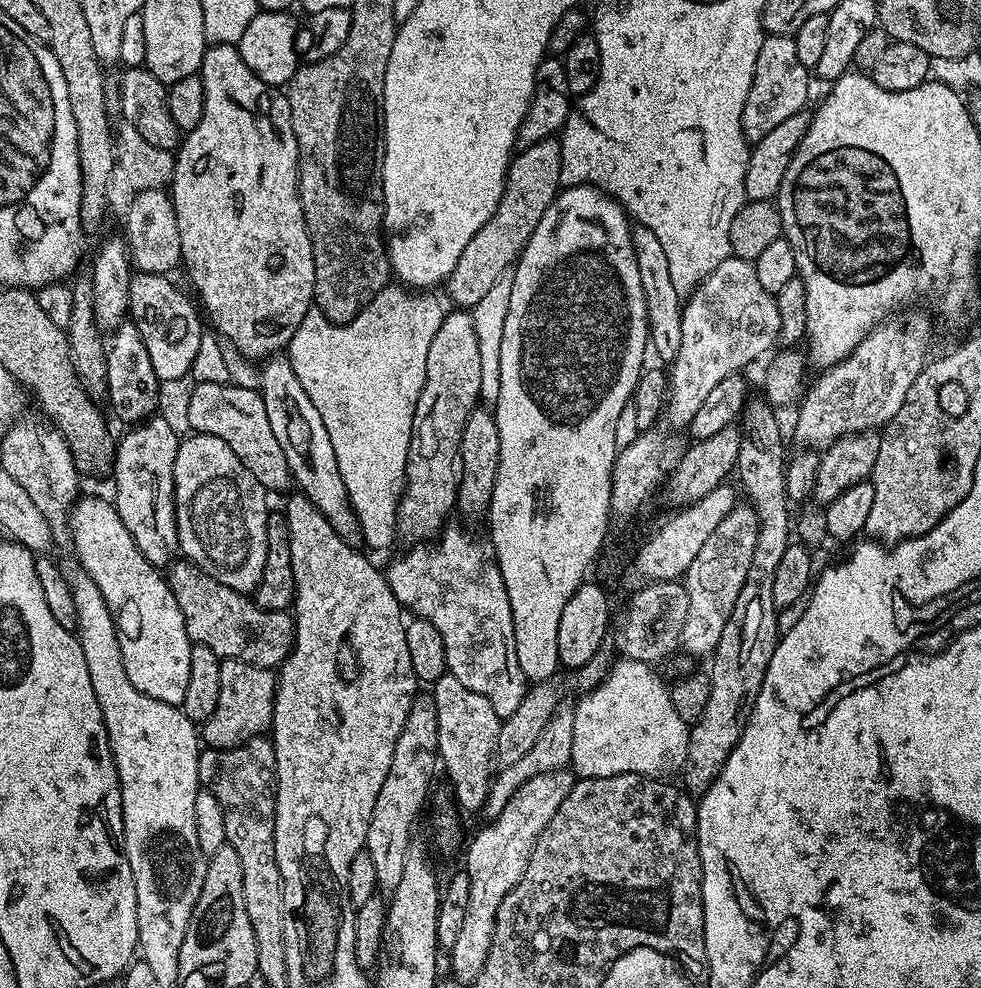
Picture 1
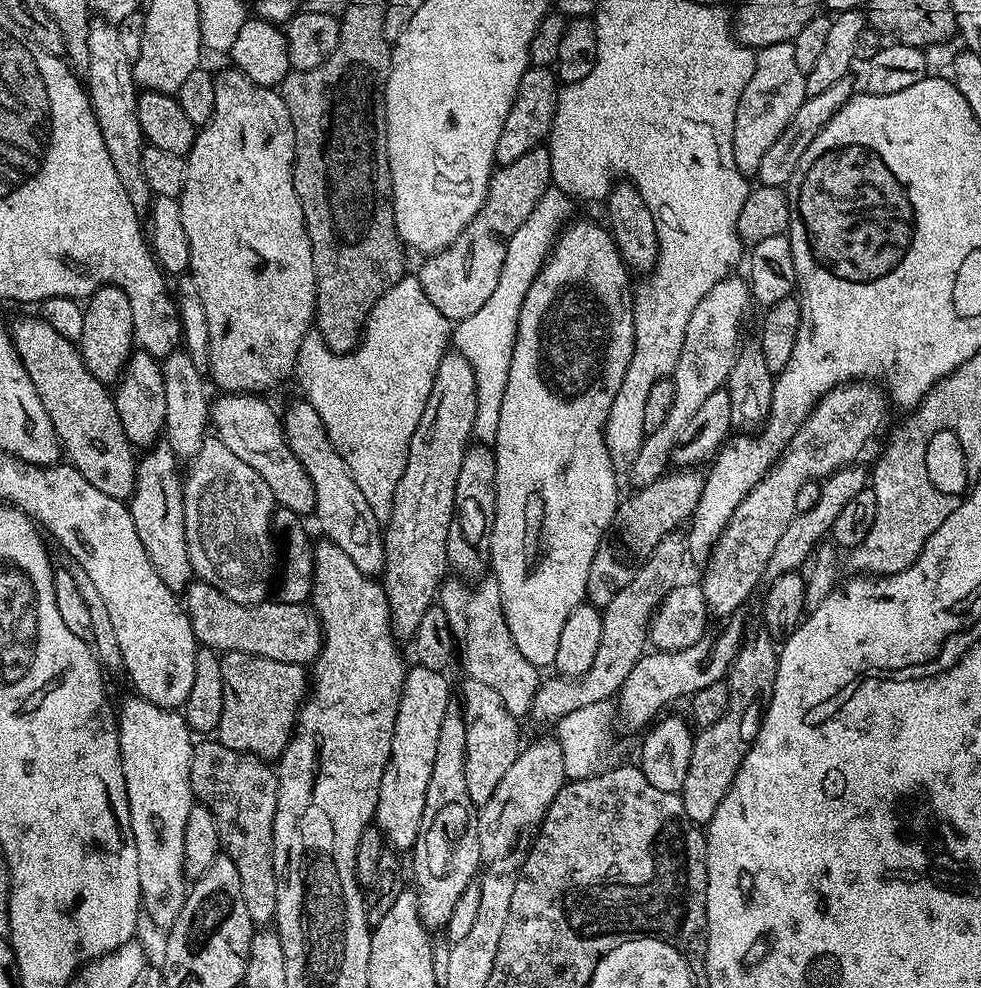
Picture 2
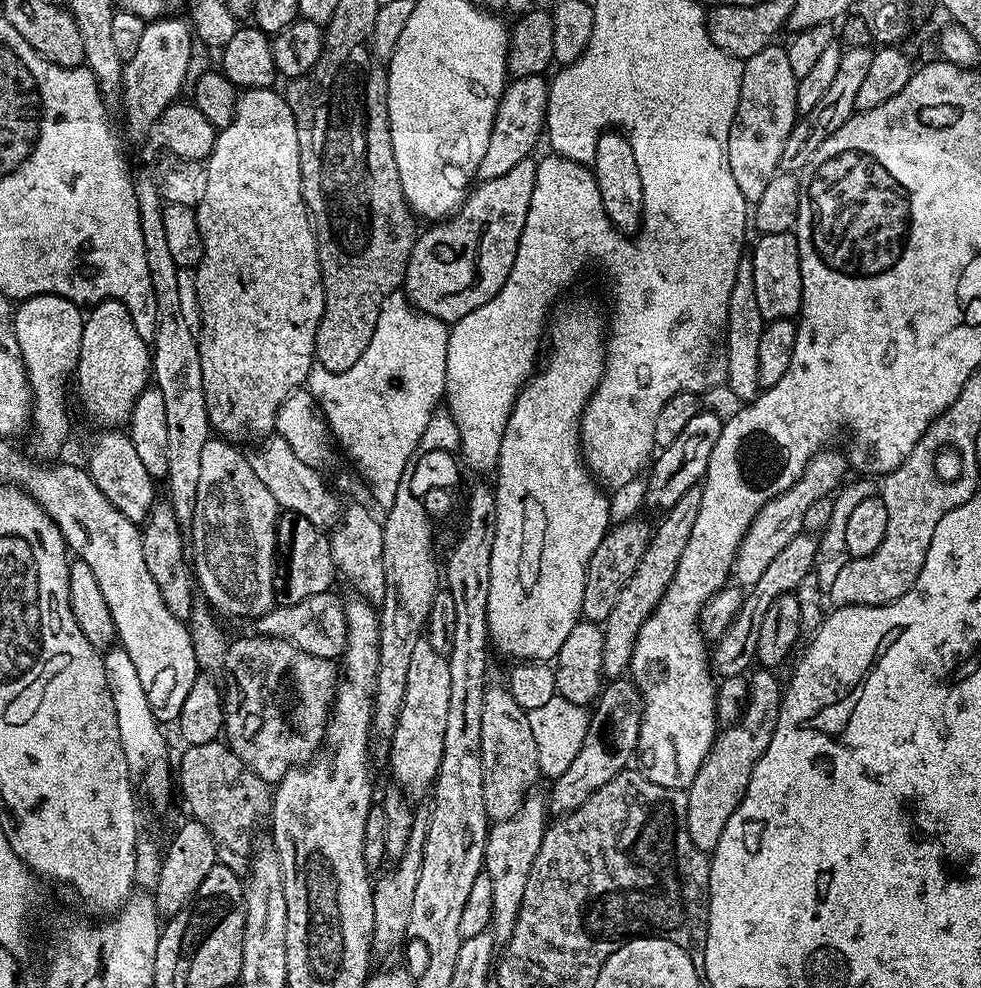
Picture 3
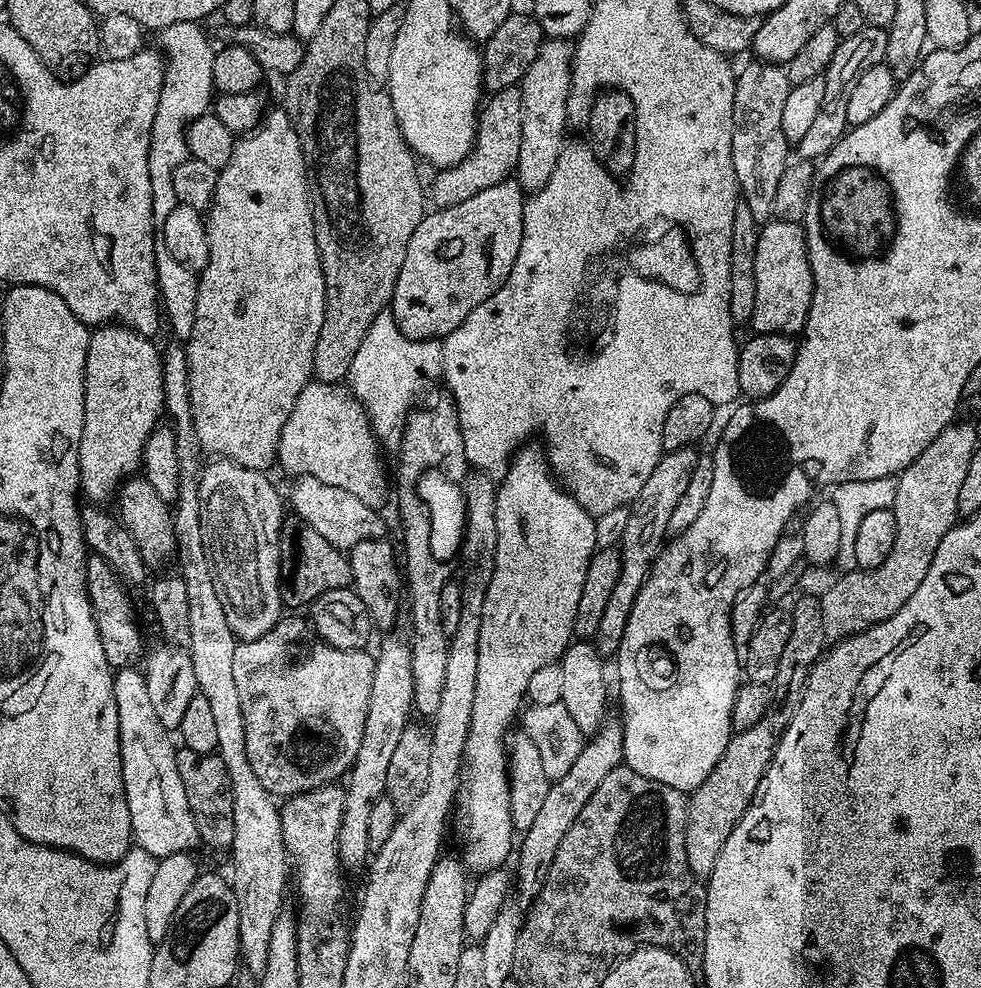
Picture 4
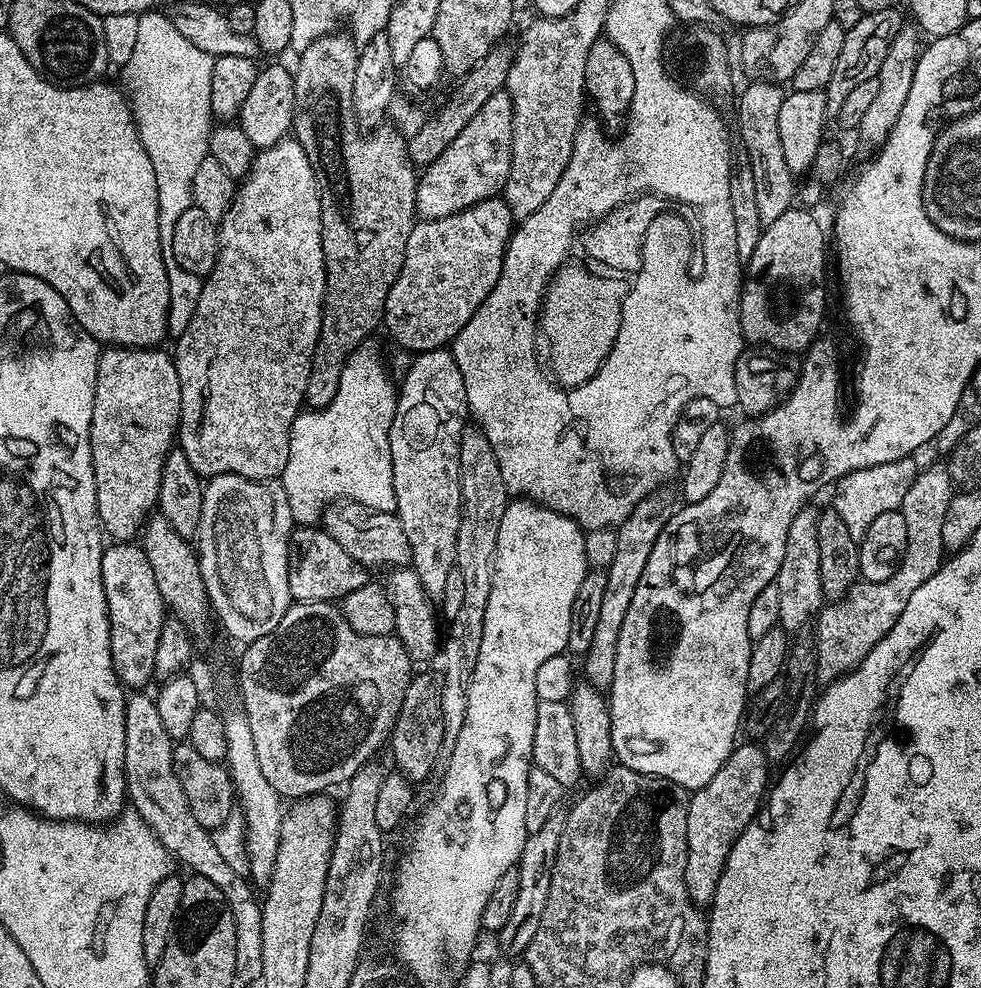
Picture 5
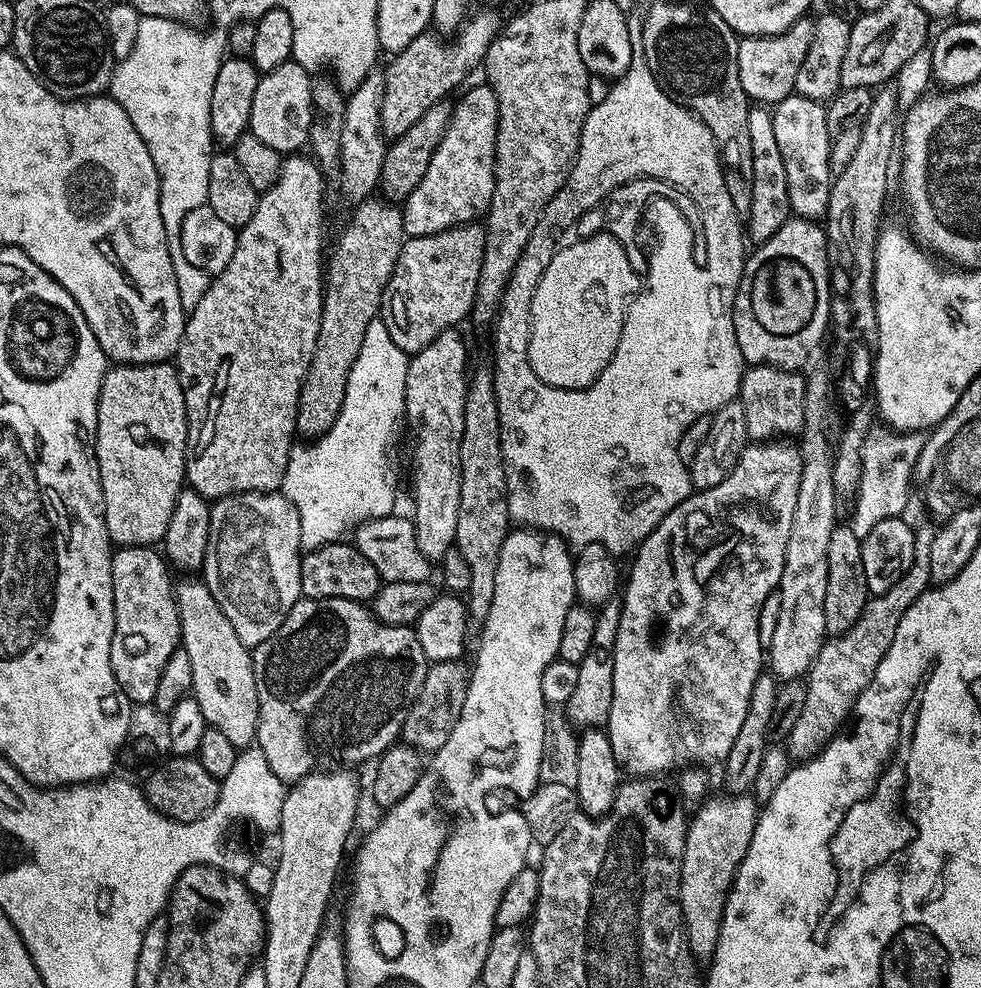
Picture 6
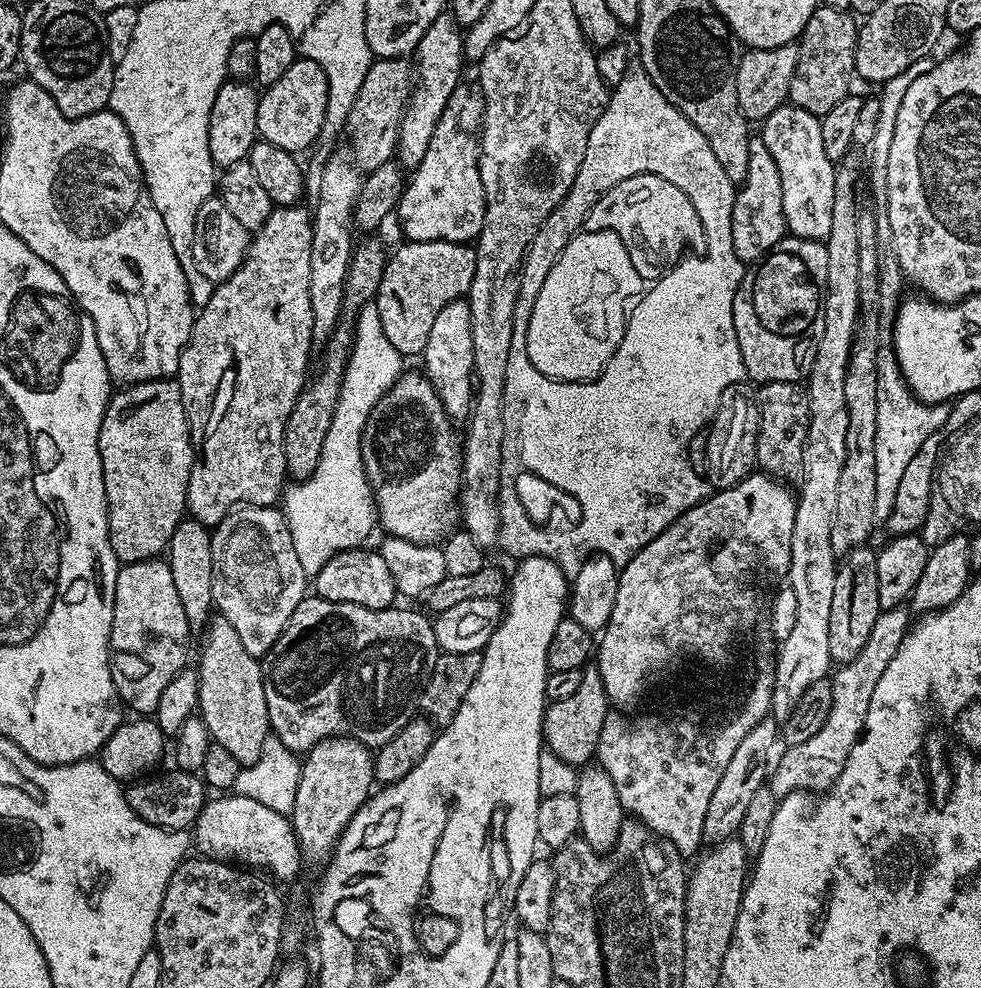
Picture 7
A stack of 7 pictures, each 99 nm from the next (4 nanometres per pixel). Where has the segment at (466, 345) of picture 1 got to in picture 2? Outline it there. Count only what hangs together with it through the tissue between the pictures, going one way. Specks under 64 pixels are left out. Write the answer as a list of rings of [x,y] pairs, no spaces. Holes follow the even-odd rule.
[[[449,350],[442,362],[438,362],[438,374],[434,374],[434,386],[430,386],[430,398],[426,398],[426,410],[422,410],[418,430],[410,438],[406,470],[402,470],[398,490],[394,490],[394,510],[390,510],[390,518],[382,528],[382,583],[392,615],[392,635],[397,641],[411,641],[418,622],[422,622],[422,614],[433,607],[440,585],[449,575],[446,534],[450,534],[458,470],[462,470],[462,458],[473,439],[475,413],[474,370],[460,352]]]

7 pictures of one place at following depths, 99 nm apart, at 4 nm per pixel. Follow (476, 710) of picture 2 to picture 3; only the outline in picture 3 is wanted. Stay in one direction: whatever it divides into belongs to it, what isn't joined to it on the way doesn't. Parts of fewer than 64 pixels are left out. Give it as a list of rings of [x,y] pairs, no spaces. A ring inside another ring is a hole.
[[[485,687],[482,702],[482,766],[484,767],[484,781],[482,782],[482,802],[486,802],[486,810],[493,821],[510,820],[528,799],[536,779],[541,779],[539,768],[538,747],[534,742],[533,731],[530,730],[530,718],[518,702],[509,694],[507,687]]]

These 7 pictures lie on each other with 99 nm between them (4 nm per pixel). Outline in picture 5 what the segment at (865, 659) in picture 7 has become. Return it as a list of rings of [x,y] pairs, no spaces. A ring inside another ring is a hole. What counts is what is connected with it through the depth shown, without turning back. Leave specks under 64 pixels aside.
[[[924,468],[917,475],[913,485],[906,492],[899,512],[906,518],[906,550],[904,559],[886,582],[870,582],[861,579],[848,593],[835,602],[828,602],[821,607],[815,621],[816,656],[814,655],[814,676],[823,682],[839,680],[859,666],[890,634],[894,622],[902,618],[910,594],[915,594],[918,586],[940,569],[946,559],[946,549],[942,542],[942,525],[946,519],[946,506],[950,506],[954,495],[954,485],[947,471],[940,468]]]

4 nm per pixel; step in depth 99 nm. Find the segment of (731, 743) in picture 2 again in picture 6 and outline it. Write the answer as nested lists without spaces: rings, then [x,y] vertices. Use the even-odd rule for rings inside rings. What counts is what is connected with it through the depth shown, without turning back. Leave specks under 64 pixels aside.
[[[752,794],[709,795],[691,813],[680,871],[680,909],[684,919],[686,948],[697,961],[711,961],[722,930],[722,914],[728,891],[736,877],[750,838],[756,829],[758,803]]]

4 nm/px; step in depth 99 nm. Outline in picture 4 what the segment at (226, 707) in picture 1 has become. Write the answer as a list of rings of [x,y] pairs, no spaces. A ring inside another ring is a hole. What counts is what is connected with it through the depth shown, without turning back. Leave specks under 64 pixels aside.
[[[288,614],[279,620],[262,638],[241,640],[234,650],[234,682],[238,689],[238,702],[242,702],[242,722],[246,726],[246,758],[258,774],[258,782],[277,798],[297,796],[326,784],[339,781],[351,769],[354,758],[358,758],[358,746],[362,746],[362,730],[366,730],[366,712],[370,706],[370,688],[374,683],[376,662],[373,653],[368,650],[338,650],[319,639],[309,621],[300,614]]]

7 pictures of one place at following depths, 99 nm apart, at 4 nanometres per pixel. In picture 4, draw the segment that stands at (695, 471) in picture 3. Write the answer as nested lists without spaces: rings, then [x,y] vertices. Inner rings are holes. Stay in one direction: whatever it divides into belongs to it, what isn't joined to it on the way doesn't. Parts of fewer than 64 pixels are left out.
[[[679,448],[677,452],[665,452],[658,466],[654,466],[654,474],[646,478],[646,486],[642,486],[635,500],[628,508],[630,518],[626,521],[626,530],[622,530],[622,538],[618,545],[620,553],[620,573],[618,583],[610,594],[606,611],[602,614],[602,622],[598,626],[594,643],[601,657],[615,657],[620,648],[622,634],[626,634],[626,622],[630,618],[630,610],[634,610],[634,598],[638,598],[638,590],[642,590],[644,579],[652,569],[652,563],[660,555],[669,535],[670,518],[674,514],[674,506],[682,499],[686,486],[690,482],[690,474],[694,474],[698,456],[692,448]]]

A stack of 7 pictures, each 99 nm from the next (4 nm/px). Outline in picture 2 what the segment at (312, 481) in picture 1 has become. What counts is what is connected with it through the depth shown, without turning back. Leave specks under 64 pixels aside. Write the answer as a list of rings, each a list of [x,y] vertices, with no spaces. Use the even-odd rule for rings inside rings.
[[[299,398],[282,412],[282,423],[284,425],[284,437],[294,450],[294,458],[302,464],[302,470],[310,478],[316,495],[316,511],[314,520],[320,523],[323,535],[338,550],[343,550],[362,570],[364,576],[379,577],[384,570],[384,534],[378,518],[374,518],[374,510],[366,502],[362,490],[350,478],[350,470],[346,470],[346,462],[342,462],[342,454],[334,450],[334,442],[330,442],[330,434],[326,434],[326,426],[314,410],[312,403],[306,398]]]

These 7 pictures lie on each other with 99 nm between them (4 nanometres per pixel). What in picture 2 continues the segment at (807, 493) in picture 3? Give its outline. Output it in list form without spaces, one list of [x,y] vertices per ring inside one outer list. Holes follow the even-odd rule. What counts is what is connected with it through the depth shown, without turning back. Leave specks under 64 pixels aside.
[[[868,380],[849,381],[828,391],[814,406],[812,413],[805,418],[794,438],[772,467],[772,471],[742,500],[738,510],[734,510],[726,530],[722,530],[718,542],[712,548],[712,555],[703,565],[705,568],[702,587],[704,596],[708,599],[709,613],[713,617],[727,618],[745,607],[743,604],[747,602],[748,595],[755,590],[756,583],[761,583],[764,567],[766,562],[770,562],[770,554],[774,554],[774,545],[778,543],[778,537],[785,532],[786,526],[790,526],[797,514],[798,490],[802,490],[802,486],[807,484],[824,481],[831,472],[849,467],[855,461],[852,459],[867,446],[868,439],[879,430],[880,423],[884,420],[886,394],[881,387],[879,389],[874,385],[876,384]]]

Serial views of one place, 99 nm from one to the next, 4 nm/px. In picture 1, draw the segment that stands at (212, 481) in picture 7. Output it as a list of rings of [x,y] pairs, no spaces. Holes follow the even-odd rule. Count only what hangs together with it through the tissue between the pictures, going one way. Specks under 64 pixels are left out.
[[[214,44],[214,45],[211,45],[211,46],[208,46],[208,47],[205,47],[205,50],[204,50],[204,57],[203,57],[203,58],[202,58],[202,66],[201,66],[201,67],[200,67],[200,70],[199,70],[199,73],[198,73],[198,75],[200,75],[200,77],[201,77],[201,78],[202,78],[202,90],[204,90],[204,91],[205,91],[205,92],[206,92],[206,106],[202,106],[202,122],[198,122],[198,126],[194,126],[194,130],[190,130],[190,131],[189,131],[189,132],[188,132],[188,133],[187,133],[187,134],[186,134],[186,135],[185,135],[185,136],[184,136],[184,137],[183,137],[183,139],[181,139],[181,142],[180,142],[180,147],[179,147],[179,149],[178,149],[178,151],[177,151],[177,152],[176,152],[176,153],[175,153],[175,157],[176,157],[176,165],[175,165],[175,166],[174,166],[174,174],[173,174],[173,175],[172,175],[172,182],[171,182],[171,185],[170,185],[170,195],[171,195],[171,198],[172,198],[172,205],[173,205],[173,206],[174,206],[174,214],[175,214],[175,215],[176,215],[176,217],[177,217],[177,218],[178,218],[178,238],[182,238],[182,254],[181,254],[181,255],[180,255],[180,258],[181,258],[181,261],[182,261],[182,268],[183,268],[183,271],[185,271],[185,270],[186,270],[186,271],[188,271],[188,276],[189,276],[189,278],[190,278],[190,279],[192,279],[192,284],[193,284],[193,286],[194,286],[194,287],[196,287],[196,292],[197,292],[197,294],[198,294],[198,295],[200,295],[200,300],[201,300],[201,301],[200,301],[200,300],[199,300],[199,303],[200,303],[200,304],[201,304],[201,305],[202,305],[202,308],[203,308],[203,304],[202,304],[202,303],[204,303],[204,308],[205,308],[205,309],[204,309],[204,308],[203,308],[203,311],[204,311],[204,312],[205,312],[205,313],[206,313],[206,316],[207,316],[207,312],[206,312],[206,311],[208,311],[208,316],[209,316],[209,318],[210,318],[210,319],[212,319],[212,324],[213,324],[213,325],[212,325],[212,324],[211,324],[211,327],[212,327],[212,328],[213,328],[213,329],[215,329],[215,331],[216,331],[216,332],[217,332],[217,333],[219,333],[219,335],[220,335],[220,336],[221,336],[221,337],[223,337],[223,339],[224,339],[224,340],[225,340],[225,341],[227,341],[227,340],[226,340],[226,339],[228,339],[228,340],[232,340],[232,344],[233,344],[233,346],[234,346],[234,347],[236,347],[236,348],[237,348],[237,350],[238,350],[238,351],[240,351],[240,352],[241,352],[241,354],[242,354],[242,355],[244,355],[244,356],[249,356],[249,358],[250,358],[250,359],[252,359],[252,360],[256,360],[256,361],[255,361],[255,362],[260,362],[260,361],[263,361],[263,360],[264,360],[264,359],[265,359],[265,358],[267,358],[267,357],[269,357],[269,356],[271,356],[271,355],[273,355],[273,354],[280,354],[280,353],[283,353],[283,352],[284,352],[284,351],[285,351],[285,349],[287,349],[287,347],[288,347],[288,343],[290,343],[290,341],[291,341],[291,340],[292,340],[292,339],[293,339],[293,338],[294,338],[294,334],[295,334],[295,333],[296,333],[296,331],[297,331],[297,330],[298,330],[298,326],[302,326],[302,318],[306,318],[306,314],[307,314],[307,313],[308,313],[308,309],[309,309],[309,308],[311,308],[311,307],[313,307],[313,304],[314,304],[314,301],[313,301],[313,298],[312,298],[312,295],[313,295],[313,294],[314,294],[314,254],[313,254],[313,253],[312,253],[312,243],[311,243],[311,242],[310,242],[310,234],[309,234],[309,233],[308,233],[308,231],[307,231],[307,230],[306,230],[306,222],[305,222],[305,221],[304,221],[304,211],[303,211],[303,210],[302,210],[302,202],[301,202],[301,201],[300,201],[300,185],[299,185],[299,183],[298,183],[298,165],[299,165],[299,163],[300,163],[300,155],[299,155],[299,154],[298,154],[298,142],[297,142],[297,141],[296,141],[296,139],[295,139],[295,138],[294,138],[294,126],[293,126],[293,125],[292,125],[292,111],[291,111],[291,110],[290,110],[290,102],[289,102],[289,101],[288,101],[288,98],[287,98],[287,95],[285,95],[285,93],[284,93],[284,92],[283,92],[283,91],[281,91],[281,89],[280,89],[280,88],[279,88],[279,87],[276,87],[276,86],[273,86],[273,85],[271,85],[271,84],[267,84],[267,83],[266,83],[266,82],[262,82],[262,78],[258,78],[258,74],[254,74],[254,70],[250,70],[250,66],[246,66],[246,62],[242,62],[242,54],[241,54],[241,53],[240,53],[240,49],[239,49],[239,47],[237,47],[237,45],[234,45],[234,44]]]

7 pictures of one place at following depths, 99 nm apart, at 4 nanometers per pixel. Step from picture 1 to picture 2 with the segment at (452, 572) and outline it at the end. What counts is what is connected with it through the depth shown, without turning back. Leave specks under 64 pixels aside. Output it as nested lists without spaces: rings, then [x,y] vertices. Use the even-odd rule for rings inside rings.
[[[488,574],[475,582],[469,582],[464,578],[445,579],[440,585],[438,606],[446,614],[453,637],[458,641],[458,664],[460,660],[461,666],[464,667],[463,675],[474,682],[491,686],[500,695],[506,710],[510,710],[512,716],[527,717],[532,711],[534,694],[542,683],[542,672],[530,662],[526,662],[518,646],[514,646],[514,634],[510,634],[510,626],[506,626],[506,618],[502,610],[502,594],[498,590],[496,577]]]

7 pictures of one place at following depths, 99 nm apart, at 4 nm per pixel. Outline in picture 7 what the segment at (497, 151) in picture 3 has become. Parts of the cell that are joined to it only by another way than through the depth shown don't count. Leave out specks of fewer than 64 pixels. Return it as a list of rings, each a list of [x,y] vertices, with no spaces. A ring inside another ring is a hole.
[[[462,82],[454,90],[454,94],[450,94],[450,102],[446,102],[446,110],[442,110],[442,118],[438,118],[434,138],[430,138],[430,146],[420,165],[411,173],[400,199],[398,217],[400,216],[400,228],[404,231],[405,241],[441,240],[455,244],[468,244],[480,235],[484,221],[484,187],[480,177],[480,128],[483,125],[484,95],[479,83]]]

